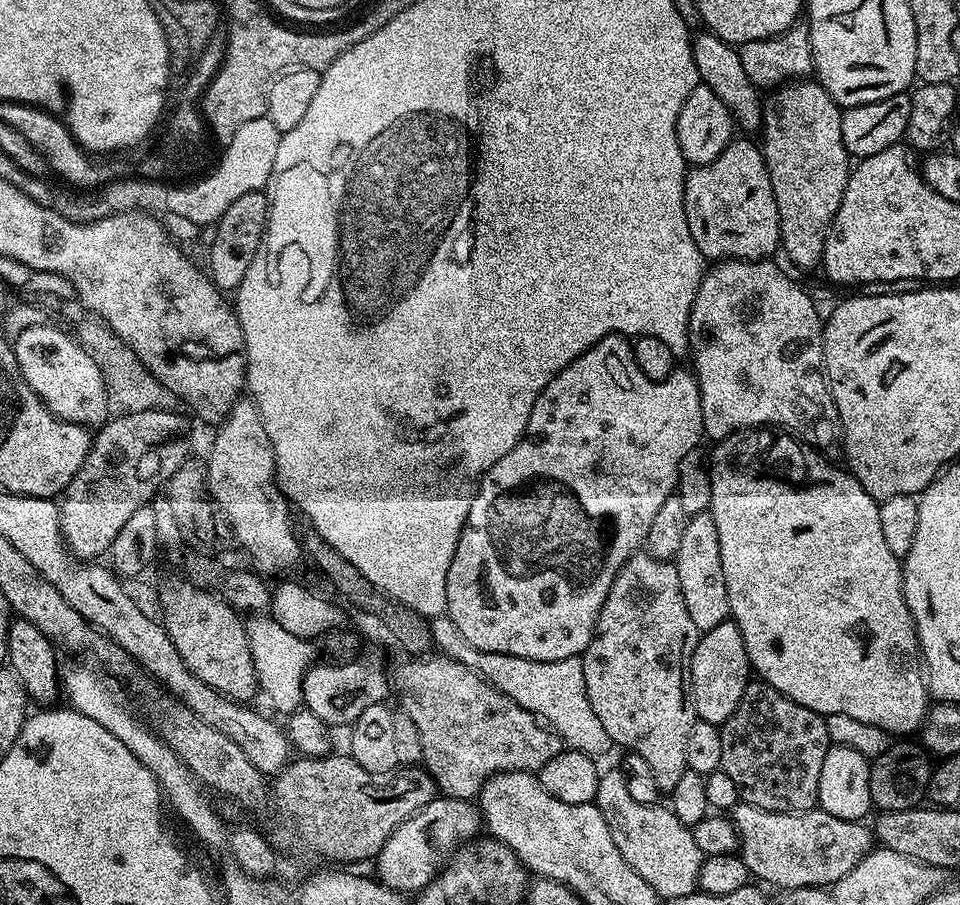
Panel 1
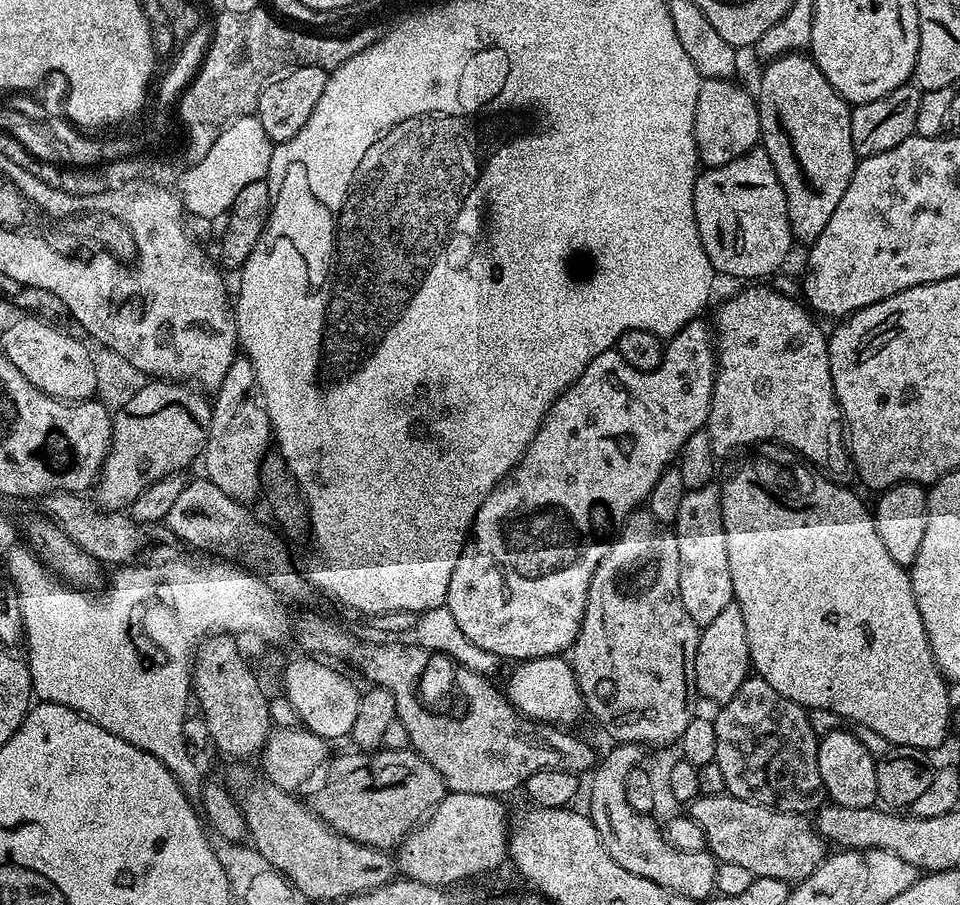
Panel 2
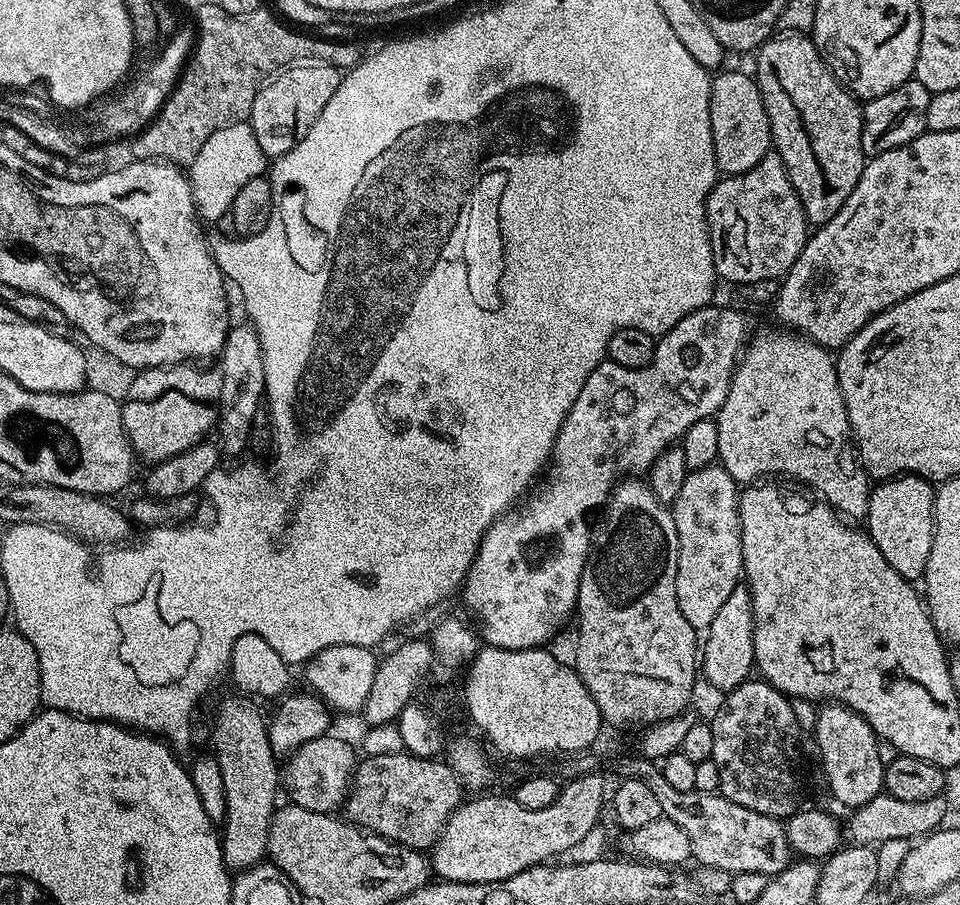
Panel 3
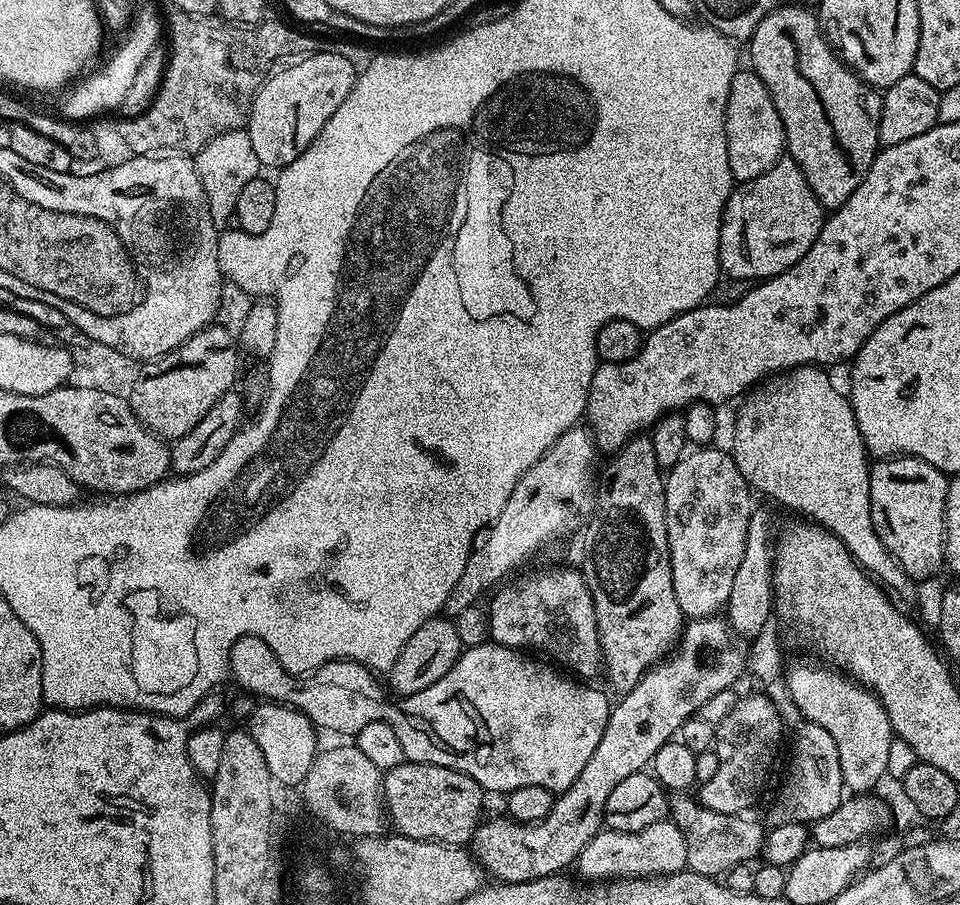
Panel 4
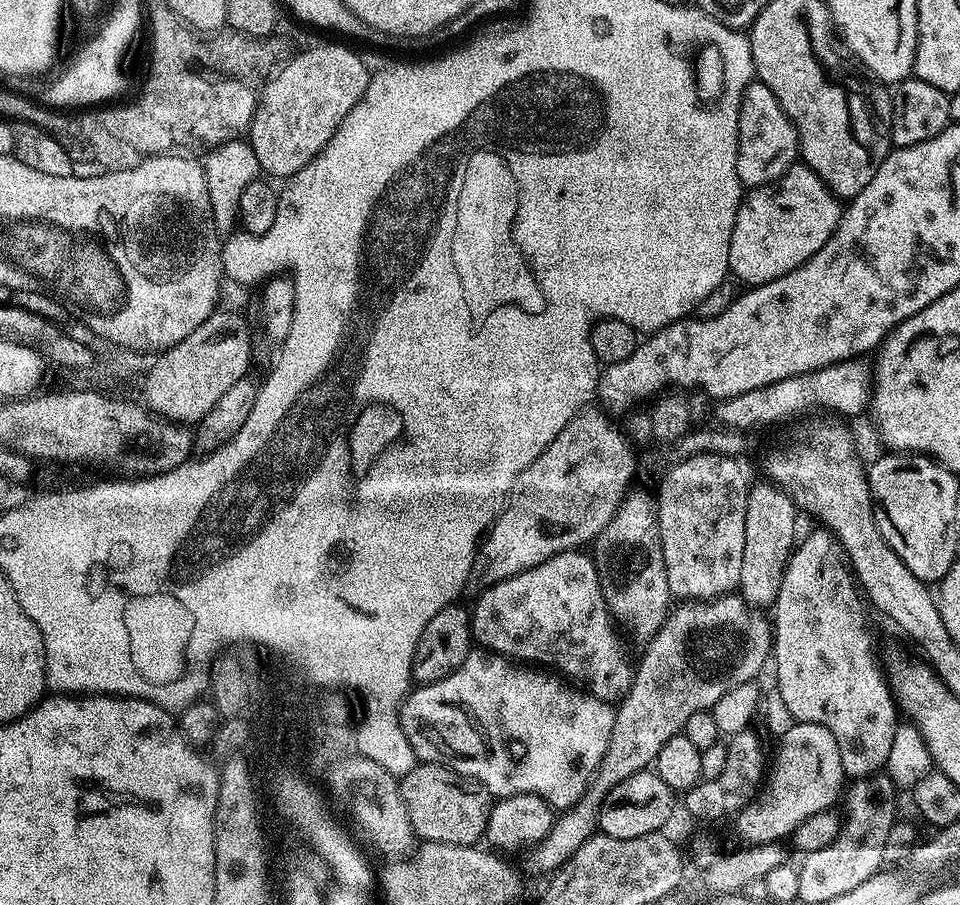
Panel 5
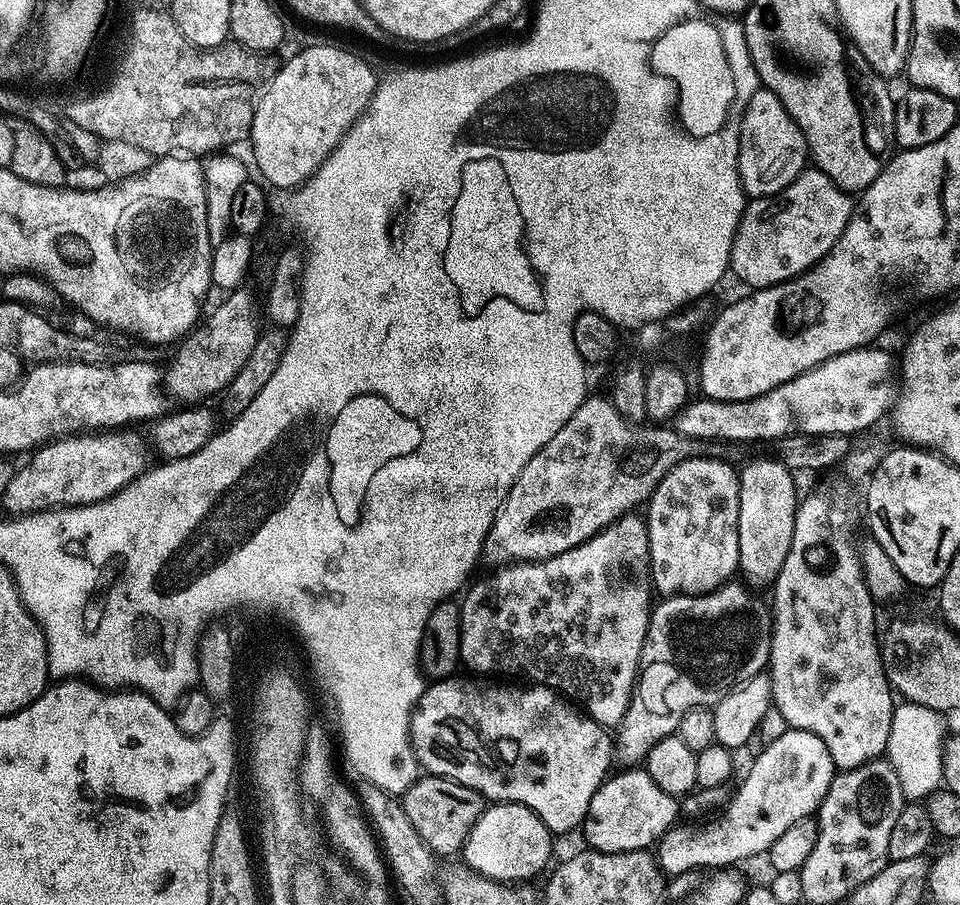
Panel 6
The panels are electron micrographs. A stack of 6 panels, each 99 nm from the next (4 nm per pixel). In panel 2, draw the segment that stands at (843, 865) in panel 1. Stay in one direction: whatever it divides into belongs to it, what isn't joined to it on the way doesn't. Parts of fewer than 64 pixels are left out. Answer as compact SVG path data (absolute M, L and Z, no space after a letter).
M697 796L690 804L690 815L704 831L707 851L720 862L738 862L753 878L765 876L789 882L805 880L818 870L826 857L826 841L803 815L779 812L737 796Z

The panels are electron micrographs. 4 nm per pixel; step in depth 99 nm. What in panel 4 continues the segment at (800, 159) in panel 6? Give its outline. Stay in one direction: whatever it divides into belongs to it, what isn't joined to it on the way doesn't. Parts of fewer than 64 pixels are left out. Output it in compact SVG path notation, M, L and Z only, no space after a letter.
M737 70L730 82L730 94L726 98L726 158L730 160L733 181L743 182L766 174L780 157L785 155L782 118L758 74L751 70Z

